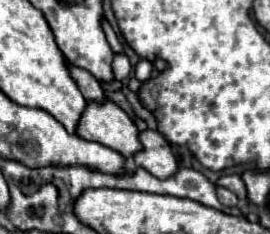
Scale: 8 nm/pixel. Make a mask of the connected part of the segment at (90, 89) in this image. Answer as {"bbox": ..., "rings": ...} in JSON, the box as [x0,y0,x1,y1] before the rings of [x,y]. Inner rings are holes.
{"bbox":[65,61,105,101],"rings":[[[65,61],[65,63],[67,63],[67,67],[69,67],[69,73],[71,73],[73,81],[75,81],[77,87],[79,87],[81,95],[83,95],[87,101],[103,101],[103,99],[105,99],[105,93],[103,93],[103,89],[101,89],[99,81],[97,81],[89,71],[85,71],[85,69],[81,69],[81,67],[75,67],[75,65],[71,65],[69,61]]]}

